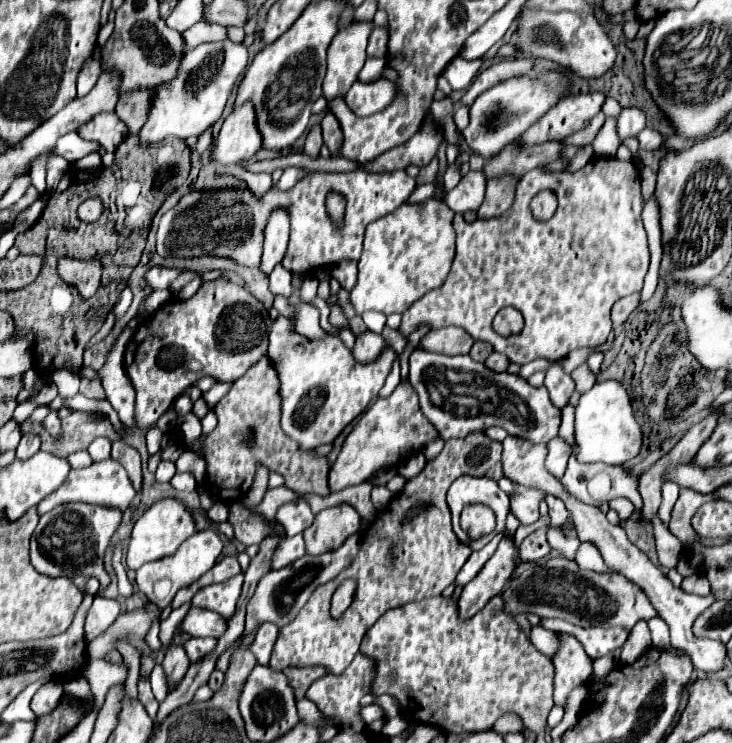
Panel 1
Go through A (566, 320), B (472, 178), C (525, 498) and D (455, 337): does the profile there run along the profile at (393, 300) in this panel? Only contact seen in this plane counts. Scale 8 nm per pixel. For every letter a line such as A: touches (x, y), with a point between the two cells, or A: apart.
A: touches (450, 266)
B: touches (449, 206)
C: apart
D: apart

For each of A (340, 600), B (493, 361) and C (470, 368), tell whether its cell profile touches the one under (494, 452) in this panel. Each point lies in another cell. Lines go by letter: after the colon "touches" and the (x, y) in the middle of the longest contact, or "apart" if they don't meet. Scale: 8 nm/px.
A: touches (351, 601)
B: apart
C: touches (465, 435)

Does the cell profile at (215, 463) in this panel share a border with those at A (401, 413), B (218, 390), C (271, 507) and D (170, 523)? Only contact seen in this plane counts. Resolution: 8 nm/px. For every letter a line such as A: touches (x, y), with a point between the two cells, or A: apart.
A: touches (327, 480)
B: touches (224, 394)
C: touches (292, 489)
D: apart

